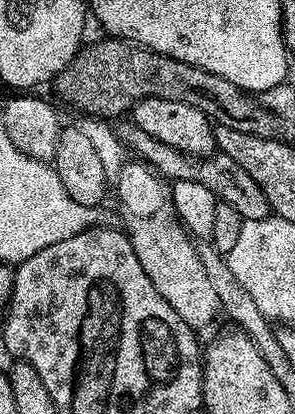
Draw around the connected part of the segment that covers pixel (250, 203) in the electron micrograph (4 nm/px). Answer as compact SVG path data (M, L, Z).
M132 120L120 121L115 131L122 144L130 151L135 150L140 155L138 157L144 163L149 164L164 179L171 182L185 180L202 183L203 186L207 186L209 190L215 193L222 203L233 206L239 212L242 220L258 221L271 214L266 195L259 188L259 184L230 155L217 152L210 157L199 159L184 155L181 151L167 146L166 143L152 138Z

